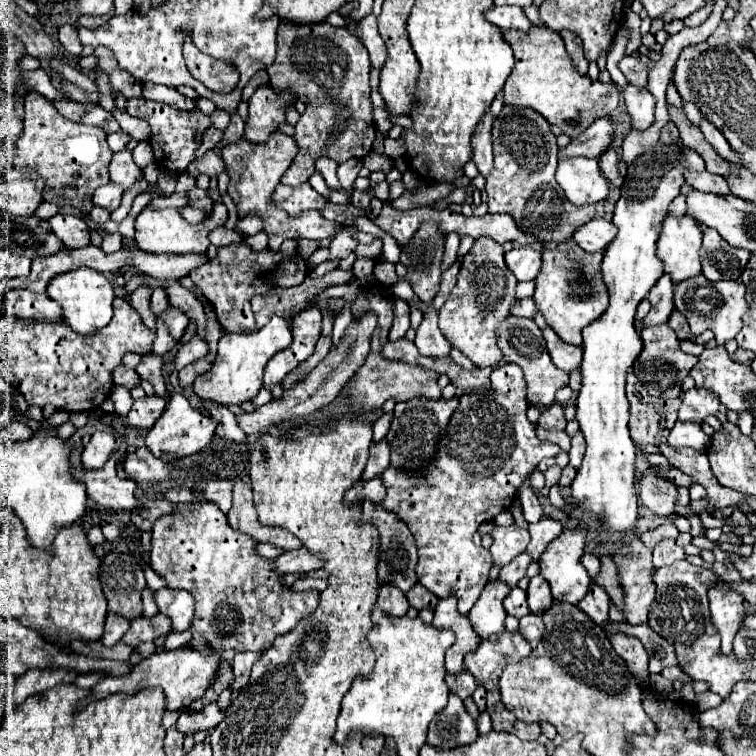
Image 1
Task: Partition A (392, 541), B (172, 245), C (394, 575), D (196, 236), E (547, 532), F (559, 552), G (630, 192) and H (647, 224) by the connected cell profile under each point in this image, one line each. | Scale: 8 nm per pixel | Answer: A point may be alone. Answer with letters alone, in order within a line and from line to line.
A C
B D
E
F
G H

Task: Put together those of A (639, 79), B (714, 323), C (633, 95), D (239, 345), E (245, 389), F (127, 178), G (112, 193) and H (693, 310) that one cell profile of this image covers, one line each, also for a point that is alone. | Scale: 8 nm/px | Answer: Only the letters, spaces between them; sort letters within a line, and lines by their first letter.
A
B H
C
D E
F
G

